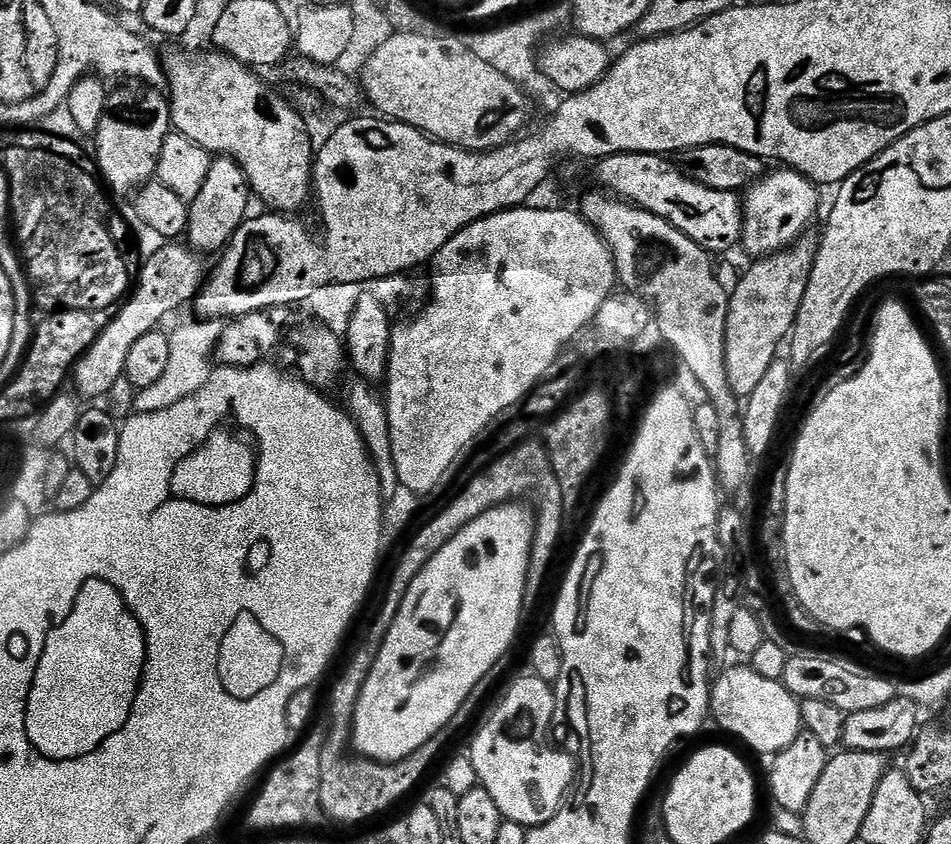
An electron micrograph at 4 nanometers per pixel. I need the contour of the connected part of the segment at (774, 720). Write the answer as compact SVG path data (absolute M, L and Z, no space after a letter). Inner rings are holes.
M751 666L728 668L720 677L715 677L710 688L710 716L720 728L749 744L756 752L775 754L786 750L802 731L800 701L790 695L783 683L762 678Z

